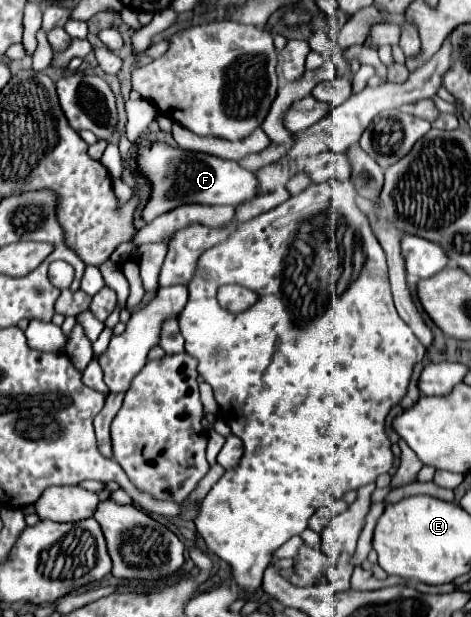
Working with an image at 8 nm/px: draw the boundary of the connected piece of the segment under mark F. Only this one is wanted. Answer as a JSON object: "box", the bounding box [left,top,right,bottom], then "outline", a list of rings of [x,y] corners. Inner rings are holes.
{"box":[137,143,257,223],"outline":[[[151,143],[137,151],[139,173],[151,183],[151,195],[145,203],[141,217],[151,223],[157,215],[163,215],[179,205],[201,203],[201,205],[239,205],[257,195],[257,179],[251,171],[245,171],[235,161],[227,161],[215,155],[181,151],[167,143]]]}

